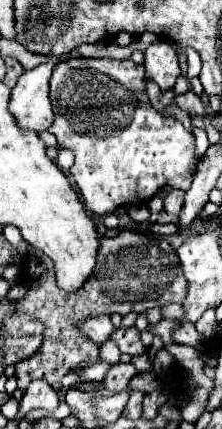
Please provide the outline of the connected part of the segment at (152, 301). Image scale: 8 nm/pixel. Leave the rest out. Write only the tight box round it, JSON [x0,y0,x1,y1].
[16,230,188,390]

